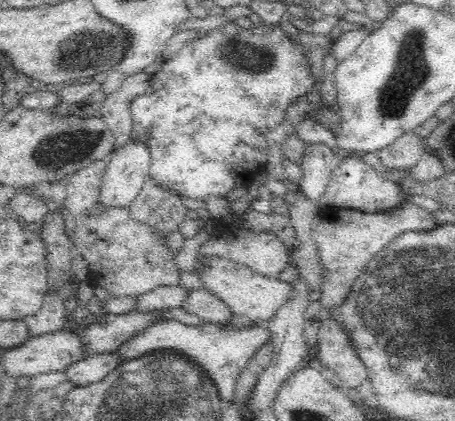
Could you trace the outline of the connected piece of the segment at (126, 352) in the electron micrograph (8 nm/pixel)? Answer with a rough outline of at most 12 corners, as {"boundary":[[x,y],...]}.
{"boundary":[[165,319],[129,337],[119,360],[172,349],[231,403],[237,378],[271,332]]}

